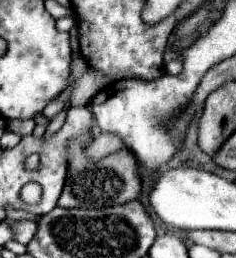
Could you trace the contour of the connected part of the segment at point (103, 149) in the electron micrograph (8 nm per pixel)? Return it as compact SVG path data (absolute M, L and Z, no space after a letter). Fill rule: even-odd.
M102 133L92 143L90 155L92 155L92 159L100 159L110 153L118 153L120 149L124 149L124 145L122 145L122 141L118 141L118 137L114 137L112 133Z

